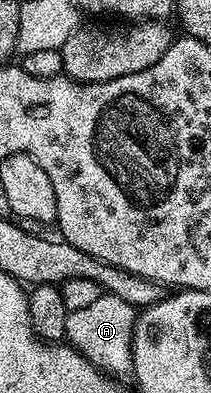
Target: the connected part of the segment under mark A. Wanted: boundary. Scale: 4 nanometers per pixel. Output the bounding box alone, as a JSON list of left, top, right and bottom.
[66,292,136,375]

